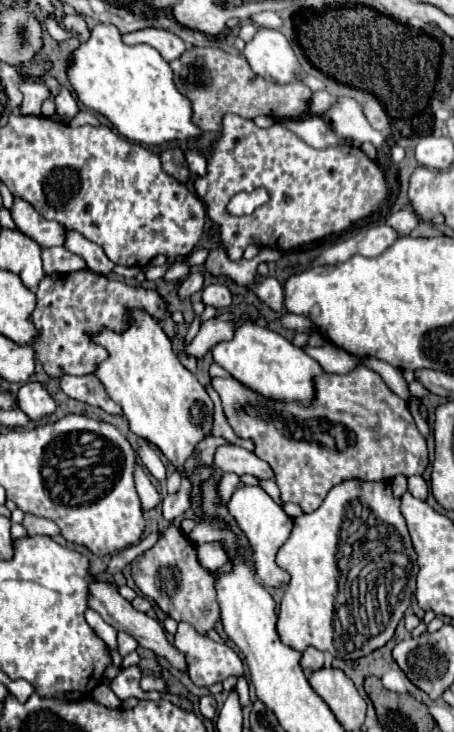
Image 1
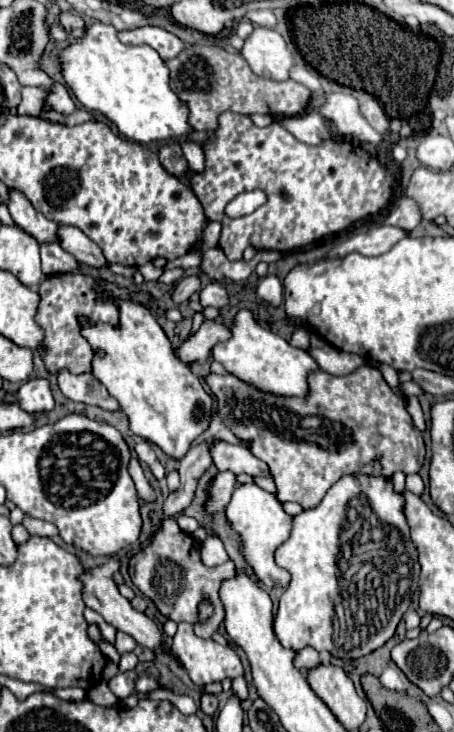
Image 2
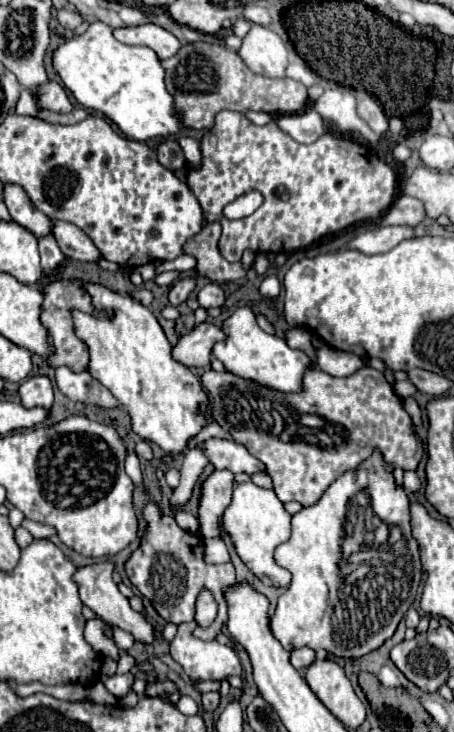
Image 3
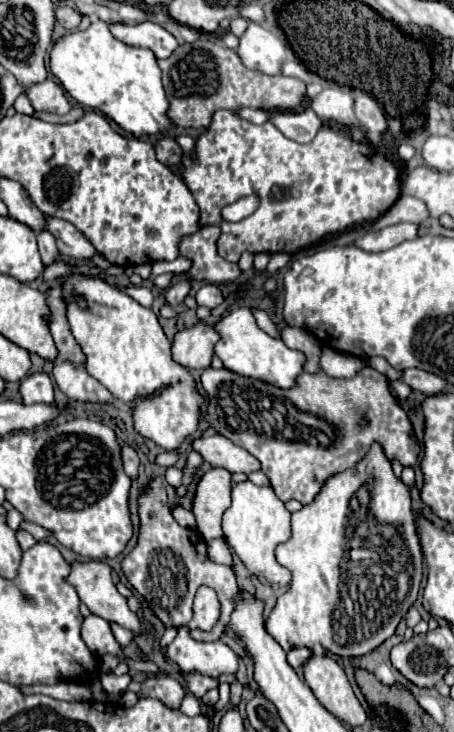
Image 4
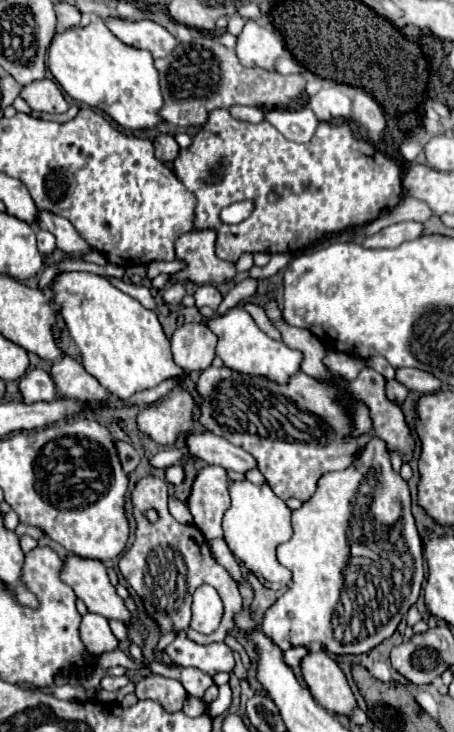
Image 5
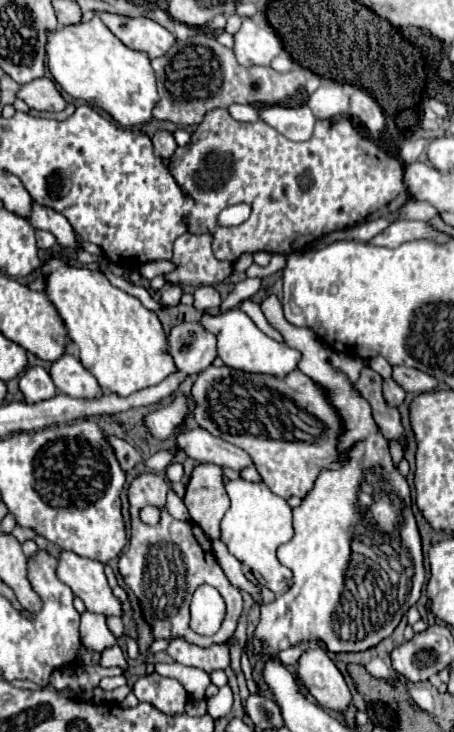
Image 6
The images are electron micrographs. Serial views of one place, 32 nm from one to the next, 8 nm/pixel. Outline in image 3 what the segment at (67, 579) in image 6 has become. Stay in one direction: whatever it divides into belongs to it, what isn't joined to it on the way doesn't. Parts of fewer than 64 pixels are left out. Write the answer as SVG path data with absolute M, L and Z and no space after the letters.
M110 561L94 563L92 566L78 568L78 572L76 572L76 584L80 584L80 598L82 598L82 602L84 602L90 610L94 610L106 624L130 632L130 634L132 634L138 642L142 642L142 644L152 644L152 642L156 640L154 626L152 626L140 612L134 612L134 610L130 608L128 598L120 594L118 586L116 586L114 580L112 580L112 572L114 572L114 570L115 566Z

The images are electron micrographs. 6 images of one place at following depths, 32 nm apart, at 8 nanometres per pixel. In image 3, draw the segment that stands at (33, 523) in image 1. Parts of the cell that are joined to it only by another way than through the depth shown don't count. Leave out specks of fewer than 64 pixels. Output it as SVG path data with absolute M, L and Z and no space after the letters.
M24 518L22 526L24 526L34 538L50 538L50 536L56 534L56 530L54 530L52 526L42 524L42 522L34 522L34 520L28 520L28 518Z

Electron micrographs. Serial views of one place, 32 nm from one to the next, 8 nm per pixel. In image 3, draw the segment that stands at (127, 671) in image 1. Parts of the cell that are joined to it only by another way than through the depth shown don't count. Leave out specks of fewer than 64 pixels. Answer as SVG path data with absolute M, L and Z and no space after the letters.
M126 672L126 674L116 674L116 676L112 676L112 678L102 676L102 682L106 684L106 688L108 688L116 698L124 698L124 696L132 690L134 674L132 674L132 672Z

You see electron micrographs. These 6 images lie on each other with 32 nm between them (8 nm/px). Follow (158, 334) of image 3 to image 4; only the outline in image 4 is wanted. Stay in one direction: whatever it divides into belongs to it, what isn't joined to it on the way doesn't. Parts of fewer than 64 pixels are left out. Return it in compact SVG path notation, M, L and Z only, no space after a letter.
M74 274L62 282L62 290L66 298L78 292L88 302L88 310L76 308L72 302L68 304L70 328L84 348L88 374L104 384L114 398L130 406L134 428L140 436L168 452L178 450L188 436L196 434L206 404L190 370L172 360L170 340L158 324L156 314L100 278Z

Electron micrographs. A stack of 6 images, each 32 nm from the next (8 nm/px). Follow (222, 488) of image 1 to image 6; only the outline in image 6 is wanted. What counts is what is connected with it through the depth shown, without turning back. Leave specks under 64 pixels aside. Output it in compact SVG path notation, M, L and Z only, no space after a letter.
M200 464L194 468L184 496L184 504L194 524L198 524L210 540L220 538L220 520L230 506L224 482L220 466Z

